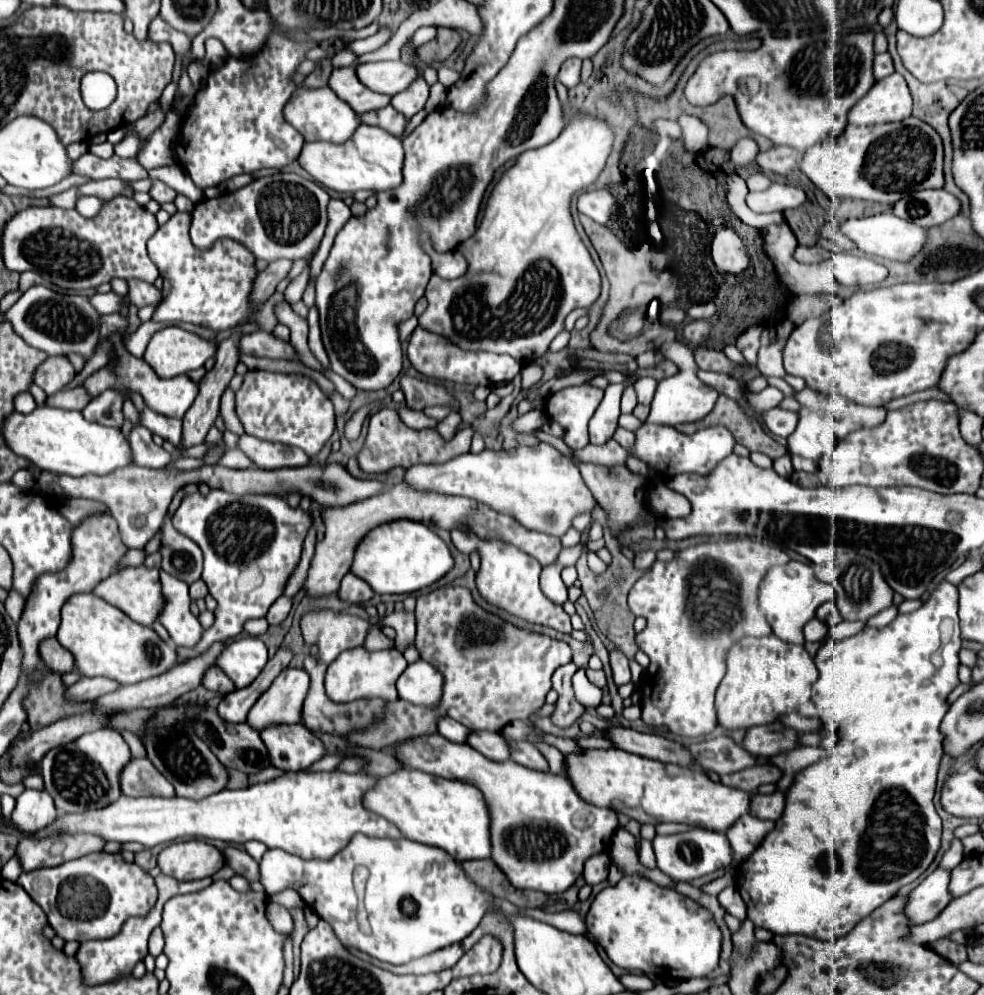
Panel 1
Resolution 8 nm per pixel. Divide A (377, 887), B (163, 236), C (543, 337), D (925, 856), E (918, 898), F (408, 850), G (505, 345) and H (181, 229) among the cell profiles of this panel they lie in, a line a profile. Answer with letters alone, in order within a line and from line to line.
A F
B H
C G
D
E

